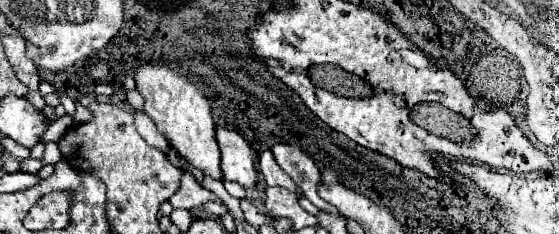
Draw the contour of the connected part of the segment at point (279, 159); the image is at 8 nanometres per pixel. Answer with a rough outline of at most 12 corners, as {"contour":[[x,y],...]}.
{"contour":[[297,146],[271,148],[275,162],[317,208],[339,214],[317,196],[319,168]]}

